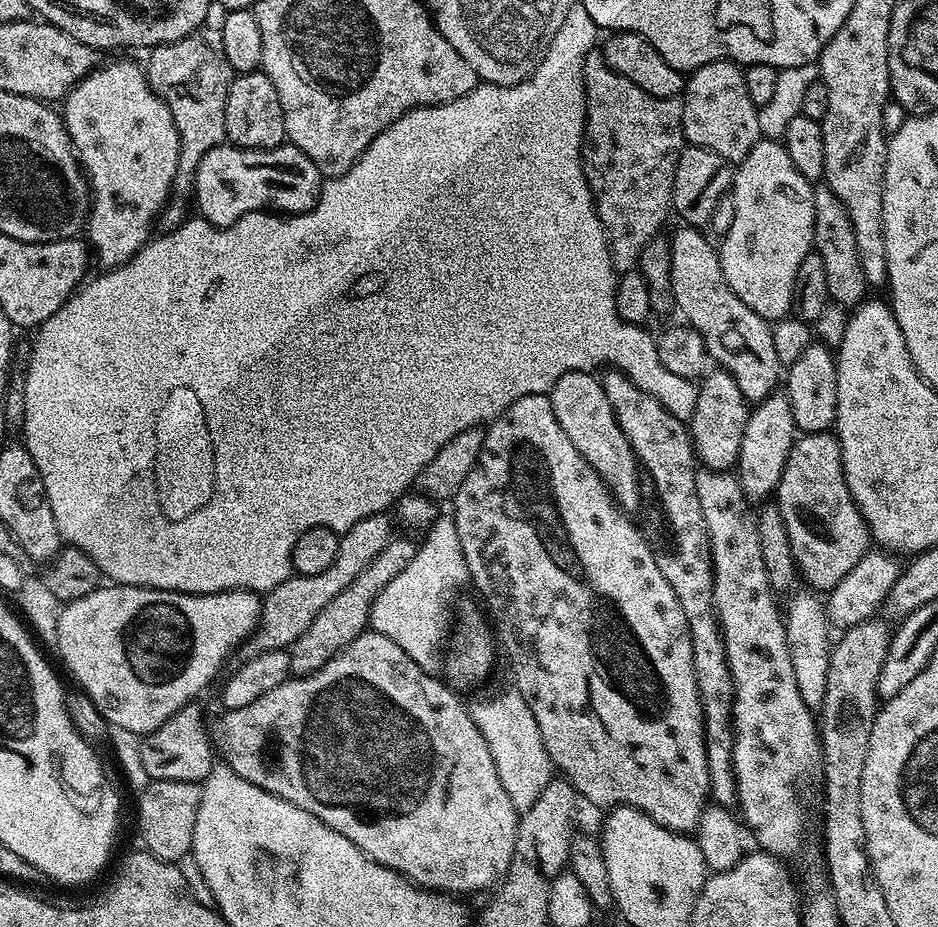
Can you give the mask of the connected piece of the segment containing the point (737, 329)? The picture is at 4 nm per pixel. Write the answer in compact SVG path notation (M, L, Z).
M680 226L673 236L670 236L670 286L676 303L675 311L681 312L688 327L702 334L704 345L709 357L724 371L730 373L734 382L738 382L738 390L750 402L759 402L777 391L782 380L782 366L778 362L778 353L774 350L772 324L763 320L734 290L730 290L730 282L726 282L726 274L722 274L722 262L715 243L711 244L696 226Z

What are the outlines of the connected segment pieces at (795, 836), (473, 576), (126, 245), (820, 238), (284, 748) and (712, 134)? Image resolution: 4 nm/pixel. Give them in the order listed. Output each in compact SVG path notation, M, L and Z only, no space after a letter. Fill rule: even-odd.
M701 467L696 473L696 481L698 502L702 506L702 518L706 518L712 547L712 573L716 576L714 606L732 675L732 757L738 812L747 831L756 835L760 843L757 845L763 851L777 858L789 858L804 848L804 827L808 824L808 816L804 813L804 783L822 766L818 720L813 709L802 702L802 694L798 694L798 681L794 678L794 665L790 663L790 650L786 646L782 608L776 605L778 596L768 581L765 563L762 562L757 513L742 490L739 475L728 470L715 472L713 468Z
M530 394L526 398L518 398L514 406L487 425L478 462L474 470L466 474L466 482L458 486L452 506L452 516L456 519L454 540L464 555L470 584L480 591L484 599L483 607L494 625L495 639L504 643L504 652L512 667L512 680L516 683L513 684L515 691L519 692L526 706L530 706L530 714L534 714L534 722L538 722L538 734L542 734L546 754L550 754L553 765L559 771L560 768L564 771L561 772L563 779L569 780L583 799L585 796L590 803L597 804L603 810L617 806L636 808L666 830L695 833L710 803L710 770L706 762L704 715L698 682L694 678L694 658L686 614L682 614L682 606L678 606L678 598L674 598L670 582L662 578L657 553L652 553L647 538L640 533L639 526L632 521L633 517L616 503L603 478L592 469L590 462L586 462L586 458L582 458L582 454L578 454L574 442L566 438L566 430L558 426L554 406L547 395Z
M112 60L109 64L101 63L85 80L69 90L62 101L62 119L90 189L87 243L95 259L96 256L100 259L101 269L117 268L148 243L153 235L152 224L154 228L169 199L172 180L177 179L180 139L172 115L163 98L154 94L148 85L145 69L141 65L139 68L132 60Z
M823 182L813 187L812 201L814 202L812 247L822 258L826 269L829 301L855 310L864 303L869 295L870 286L866 282L866 274L862 274L862 258L858 258L858 242L854 239L854 226L850 226L850 214L846 214L846 206L842 206L838 194L834 194L834 190L830 190Z
M365 630L358 638L354 638L354 642L350 642L350 646L346 646L346 650L330 658L330 662L326 662L326 666L322 666L322 670L314 675L283 680L274 686L274 690L266 690L262 698L254 698L250 706L227 709L223 713L225 716L218 717L216 725L211 725L210 739L219 759L221 756L228 760L227 767L237 772L240 779L254 782L254 786L314 814L314 818L326 822L330 830L338 830L338 834L350 838L350 842L374 862L402 874L413 884L441 894L480 892L488 887L491 889L503 880L510 866L510 858L514 858L514 842L520 817L512 796L506 794L506 786L502 786L498 778L490 746L486 746L486 738L482 738L482 730L478 730L469 705L464 705L455 696L457 693L439 675L431 676L429 672L427 667L418 666L417 660L410 658L410 654L402 650L398 642L390 642L389 636Z
M715 60L695 69L687 77L682 93L682 126L685 141L693 148L714 150L730 162L739 162L762 139L758 126L758 106L746 94L744 68L735 60Z

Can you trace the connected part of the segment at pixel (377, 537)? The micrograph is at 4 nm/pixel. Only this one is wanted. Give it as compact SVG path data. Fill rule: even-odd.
M379 512L370 518L362 518L349 532L340 536L338 554L334 554L334 562L330 562L329 568L322 570L322 574L292 574L286 582L274 586L274 590L263 593L260 622L256 625L255 633L240 645L239 659L249 660L275 648L291 648L298 634L302 634L302 630L306 630L306 626L310 626L310 622L318 618L318 610L322 610L322 606L326 606L326 602L331 602L337 594L342 594L342 590L346 590L346 586L350 586L350 582L354 582L354 578L358 578L358 574L362 574L362 570L366 570L366 566L370 566L370 562L374 562L374 558L378 558L382 550L386 550L386 546L394 538L392 524L394 528L393 517L388 512Z

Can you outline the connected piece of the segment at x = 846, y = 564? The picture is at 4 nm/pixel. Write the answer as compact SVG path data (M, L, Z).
M831 431L803 433L793 444L774 493L799 575L813 590L831 590L870 551L868 524L846 486L840 440Z

